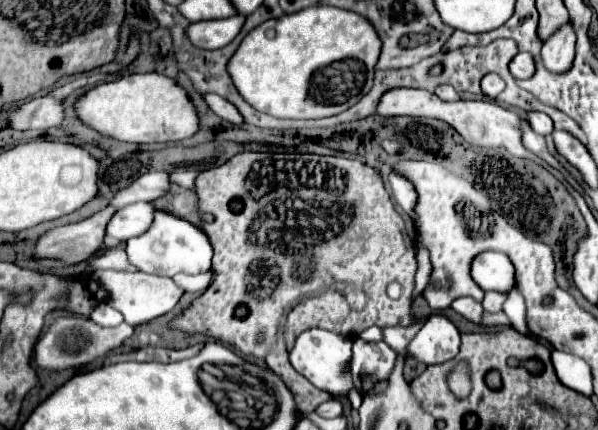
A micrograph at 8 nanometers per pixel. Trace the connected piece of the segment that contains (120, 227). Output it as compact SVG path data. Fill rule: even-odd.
M135 202L121 208L107 224L107 236L117 240L129 240L149 230L155 216L155 206L149 202Z

